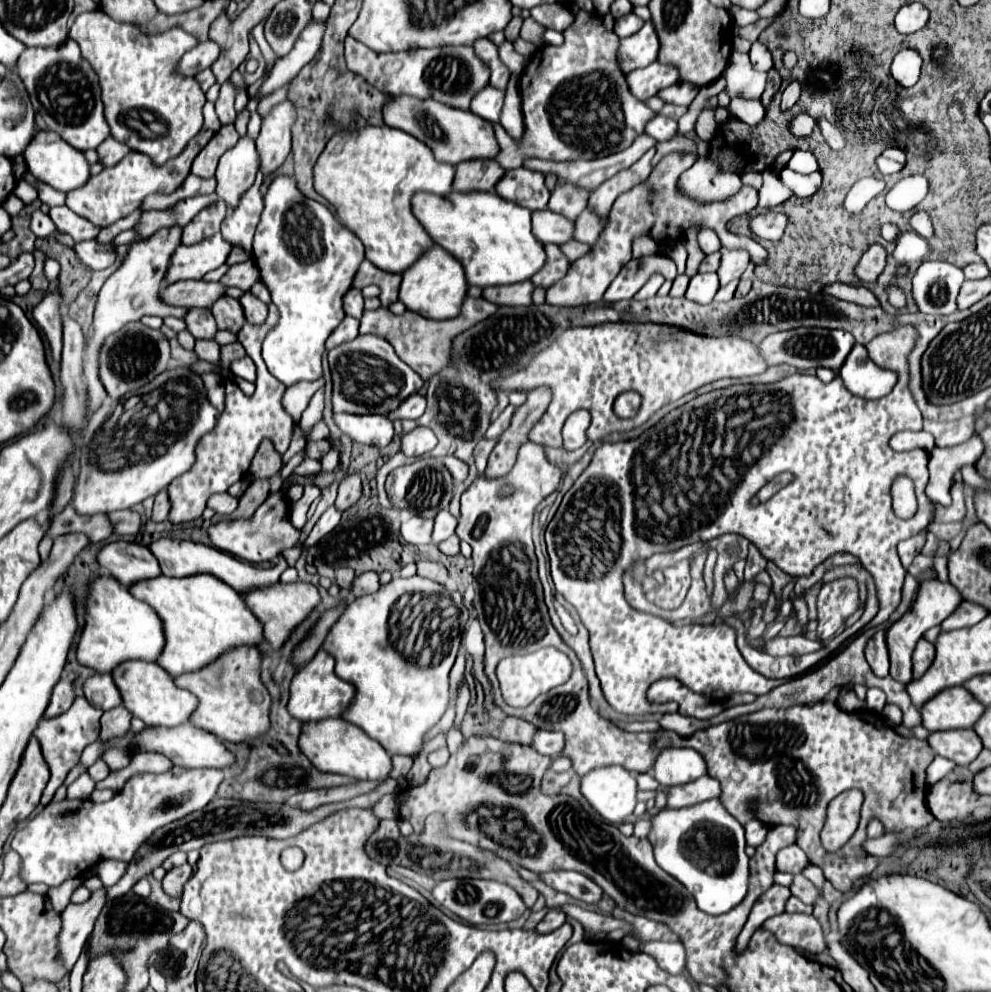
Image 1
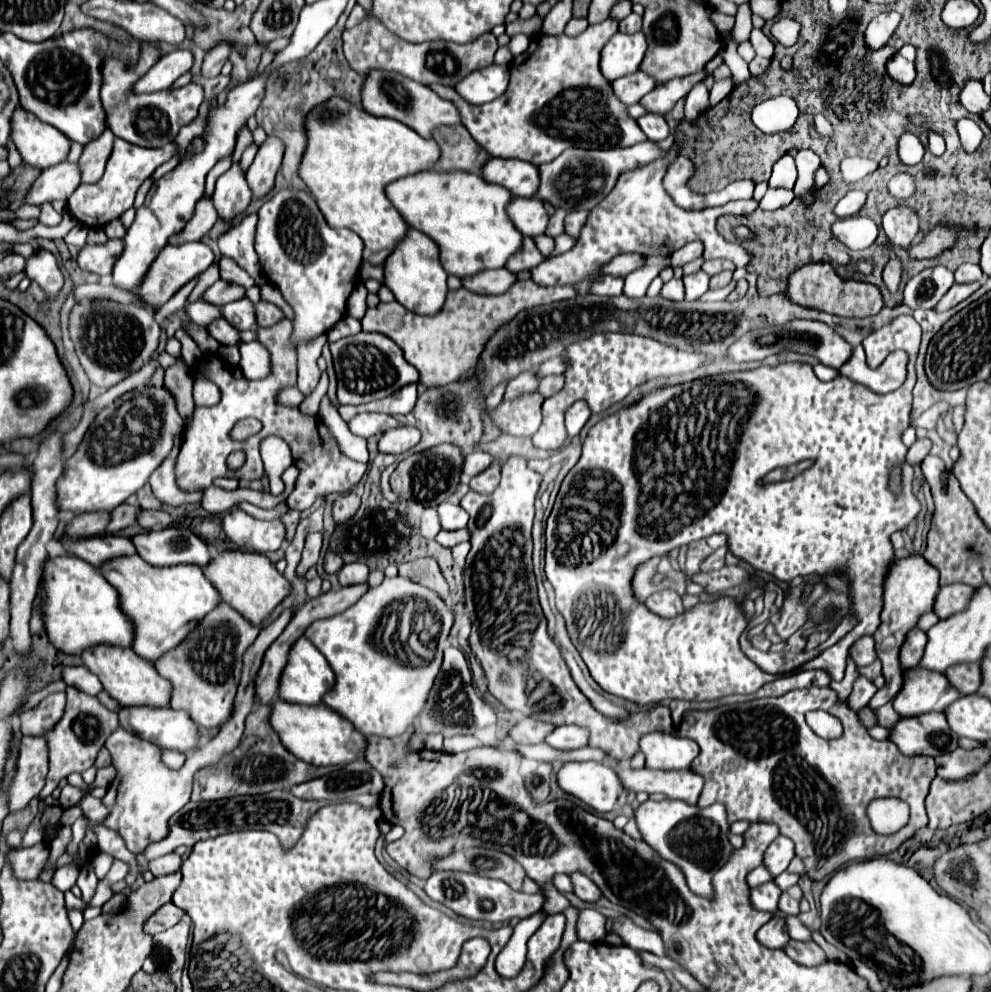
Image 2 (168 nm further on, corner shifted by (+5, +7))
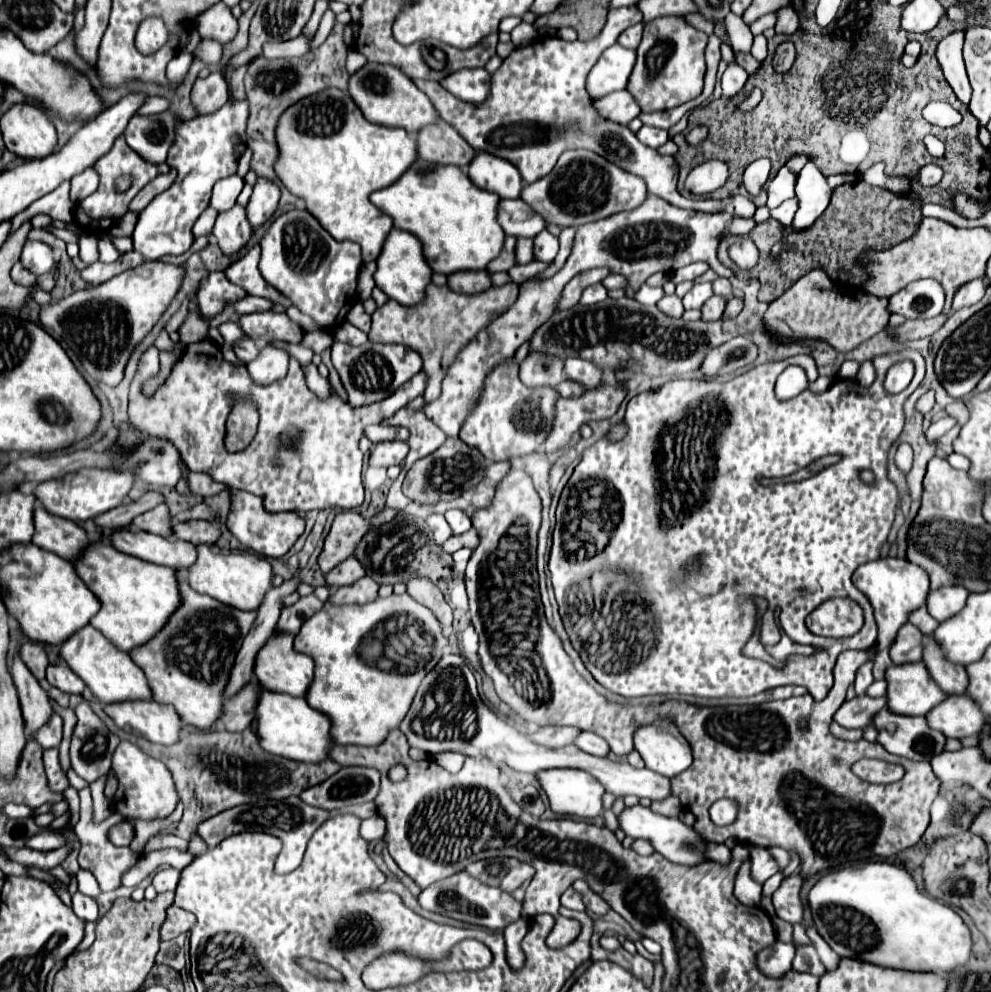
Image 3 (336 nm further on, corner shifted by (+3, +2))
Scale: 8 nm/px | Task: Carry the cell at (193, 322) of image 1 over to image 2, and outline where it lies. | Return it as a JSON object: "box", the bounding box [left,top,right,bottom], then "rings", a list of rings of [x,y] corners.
{"box":[206,318,240,346],"rings":[[[224,318],[212,322],[206,330],[208,330],[210,336],[214,336],[220,344],[226,344],[226,346],[238,346],[238,344],[240,344],[240,332],[238,332],[234,326],[230,326]]]}

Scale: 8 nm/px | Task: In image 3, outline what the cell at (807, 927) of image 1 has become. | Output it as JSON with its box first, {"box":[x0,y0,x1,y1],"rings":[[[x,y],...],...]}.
{"box":[758,941,794,975],"rings":[[[776,941],[774,947],[766,947],[764,951],[758,953],[758,967],[762,967],[762,971],[766,971],[766,975],[784,975],[784,971],[788,971],[792,967],[792,959],[794,959],[794,945],[792,943],[782,943]]]}

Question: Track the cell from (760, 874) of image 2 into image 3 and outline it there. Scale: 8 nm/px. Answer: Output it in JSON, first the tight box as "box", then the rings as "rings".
{"box":[734,861,762,907],"rings":[[[746,861],[746,863],[740,867],[738,875],[736,875],[734,895],[738,897],[740,903],[758,907],[758,905],[760,905],[760,891],[762,891],[762,885],[752,879],[752,875],[750,875],[750,863]]]}

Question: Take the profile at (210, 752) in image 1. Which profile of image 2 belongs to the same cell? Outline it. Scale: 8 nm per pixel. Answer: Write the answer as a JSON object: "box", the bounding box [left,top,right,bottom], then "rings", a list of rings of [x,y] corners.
{"box":[118,706,198,752],"rings":[[[122,706],[118,708],[118,716],[120,716],[120,726],[132,734],[138,734],[140,738],[160,746],[160,748],[172,748],[178,752],[188,752],[194,750],[194,746],[198,744],[198,730],[196,724],[188,718],[188,714],[184,714],[182,710],[172,710],[172,708],[156,708],[152,710],[152,706]]]}

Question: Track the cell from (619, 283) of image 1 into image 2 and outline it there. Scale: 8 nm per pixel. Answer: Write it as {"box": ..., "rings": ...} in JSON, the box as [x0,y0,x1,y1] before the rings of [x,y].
{"box":[590,276,624,296],"rings":[[[600,276],[600,278],[596,278],[592,282],[590,294],[596,294],[596,296],[616,296],[616,294],[622,294],[622,286],[624,286],[624,278]]]}

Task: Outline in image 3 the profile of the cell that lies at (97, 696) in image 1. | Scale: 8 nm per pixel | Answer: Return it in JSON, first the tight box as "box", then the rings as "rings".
{"box":[46,665,86,695],"rings":[[[50,665],[46,669],[46,679],[58,687],[60,691],[68,693],[68,695],[82,695],[82,691],[86,689],[86,683],[68,667],[68,665]]]}

